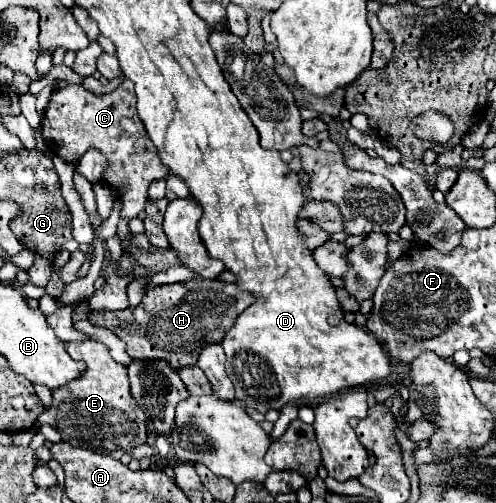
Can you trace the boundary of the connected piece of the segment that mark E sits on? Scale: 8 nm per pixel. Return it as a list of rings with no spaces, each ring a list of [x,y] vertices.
[[[96,340],[66,342],[66,350],[72,358],[86,362],[86,372],[84,376],[80,376],[80,380],[74,380],[72,384],[66,384],[64,388],[54,392],[54,402],[38,418],[38,424],[54,426],[60,432],[62,440],[68,444],[76,444],[80,448],[110,454],[116,458],[130,454],[136,446],[142,446],[148,436],[148,416],[130,392],[126,366],[114,362],[108,348]]]

